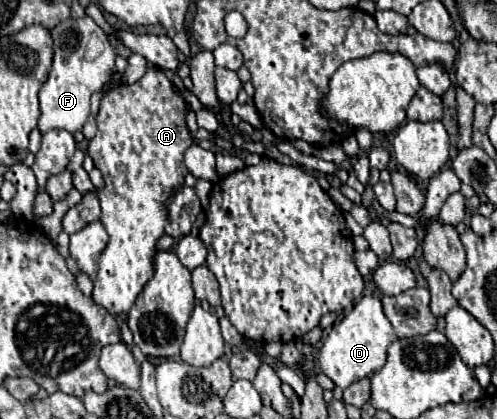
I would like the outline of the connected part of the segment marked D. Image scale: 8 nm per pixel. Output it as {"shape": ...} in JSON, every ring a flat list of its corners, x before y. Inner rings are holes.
{"shape":[[364,295,354,309,328,333,326,341,320,347,318,363,320,369,336,383,336,387,346,389,350,383,370,377,386,363,386,349,396,339,392,323,382,311,382,303,376,295]]}

